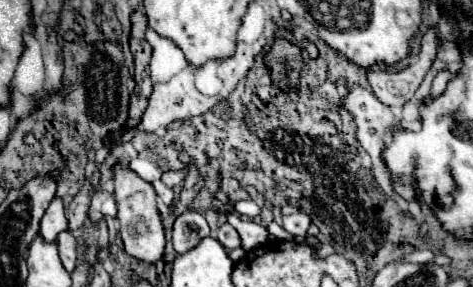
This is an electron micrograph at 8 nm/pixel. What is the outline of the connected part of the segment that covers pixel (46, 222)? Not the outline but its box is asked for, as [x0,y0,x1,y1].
[39,197,67,243]

